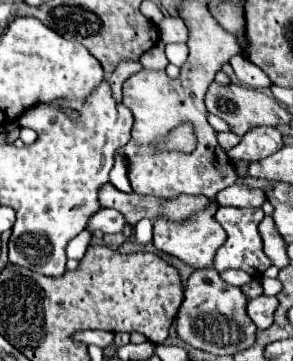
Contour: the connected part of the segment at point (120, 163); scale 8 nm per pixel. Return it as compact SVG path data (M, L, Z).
M116 155L116 163L114 163L114 169L110 171L110 181L112 185L122 191L122 193L130 193L132 187L130 187L130 181L128 181L128 167L126 167L126 161Z

